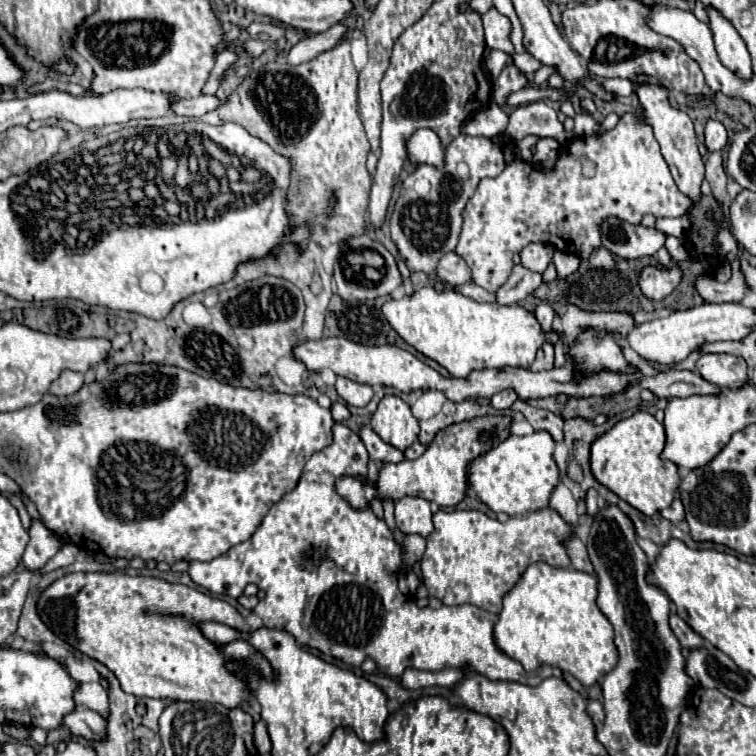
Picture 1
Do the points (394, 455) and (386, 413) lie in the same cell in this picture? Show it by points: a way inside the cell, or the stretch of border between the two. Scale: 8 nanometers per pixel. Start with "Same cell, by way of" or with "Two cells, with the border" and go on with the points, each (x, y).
Two cells, with the border (368, 423), (383, 442), (404, 451)

